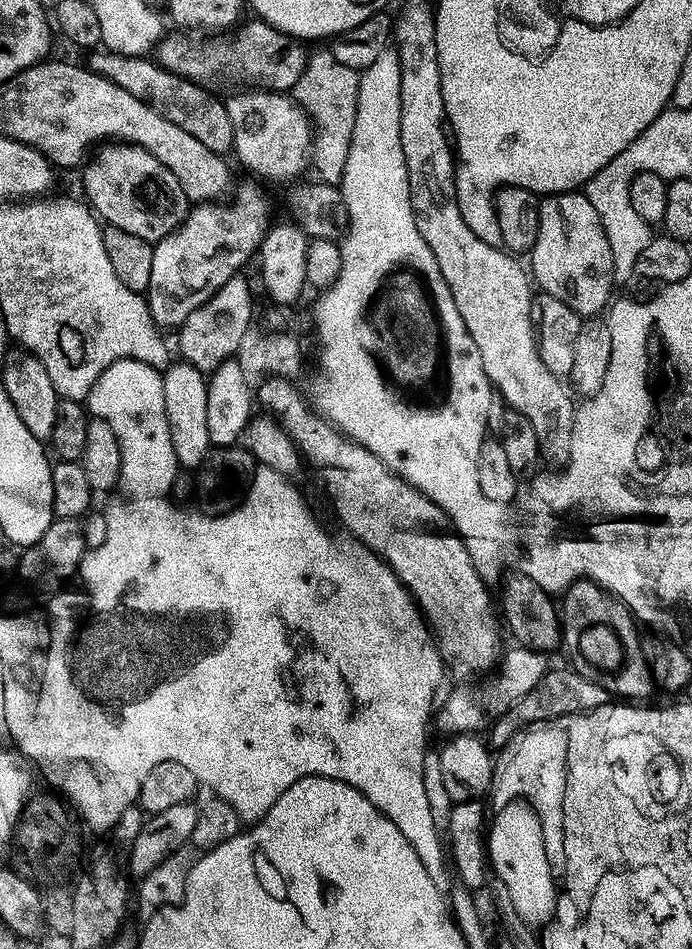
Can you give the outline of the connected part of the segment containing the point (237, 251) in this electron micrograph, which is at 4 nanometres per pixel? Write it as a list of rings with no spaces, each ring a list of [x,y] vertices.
[[[248,184],[236,196],[233,204],[228,204],[223,208],[220,202],[202,202],[193,207],[185,218],[183,224],[176,228],[166,238],[155,241],[152,253],[154,254],[154,267],[150,270],[150,286],[146,293],[148,309],[152,315],[152,321],[161,330],[179,329],[181,324],[194,314],[210,297],[222,286],[231,284],[236,272],[248,259],[257,255],[258,249],[264,236],[269,230],[270,219],[268,220],[268,204],[264,201],[264,196],[255,188]]]

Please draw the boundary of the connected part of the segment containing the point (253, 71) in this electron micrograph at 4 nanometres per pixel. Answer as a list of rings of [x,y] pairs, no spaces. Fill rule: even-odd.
[[[252,18],[249,24],[241,23],[234,34],[213,35],[205,44],[200,40],[191,40],[188,34],[176,35],[180,36],[168,34],[161,39],[154,49],[154,59],[166,70],[185,76],[201,86],[248,84],[244,86],[284,94],[295,89],[310,55],[309,49],[304,49],[307,47],[295,36],[288,36],[259,18]]]

